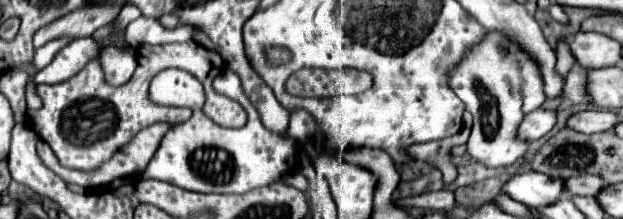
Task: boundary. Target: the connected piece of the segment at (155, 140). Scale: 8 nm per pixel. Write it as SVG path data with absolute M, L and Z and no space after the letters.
M155 123L151 125L151 131L139 131L127 145L123 145L109 161L105 161L101 167L93 169L93 171L75 171L75 169L69 169L69 167L63 167L55 153L47 147L45 141L37 141L37 155L41 157L41 161L45 163L45 167L49 167L51 171L55 171L57 175L61 175L61 179L65 179L65 183L77 183L77 185L83 185L83 187L101 187L101 185L109 185L111 181L119 179L119 177L129 177L129 175L141 175L141 171L147 167L149 159L153 157L153 153L157 151L165 131L169 129L169 123Z

